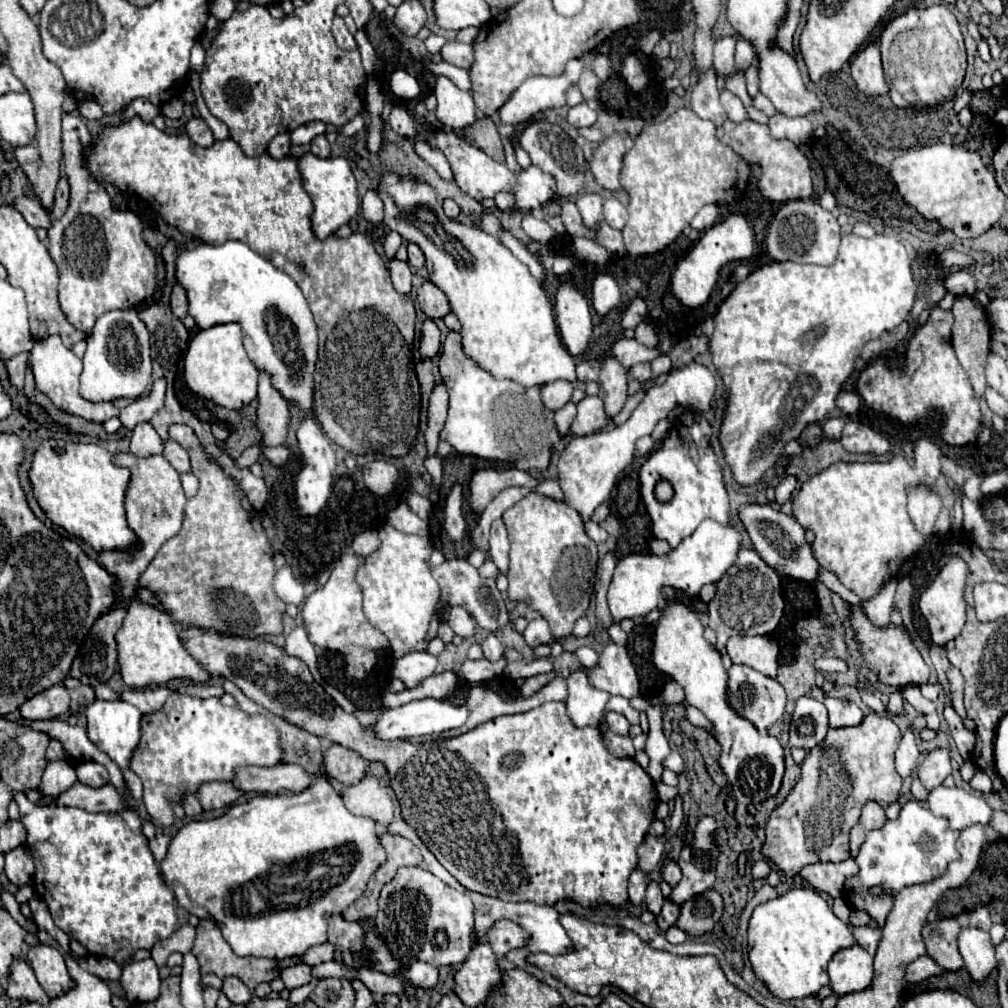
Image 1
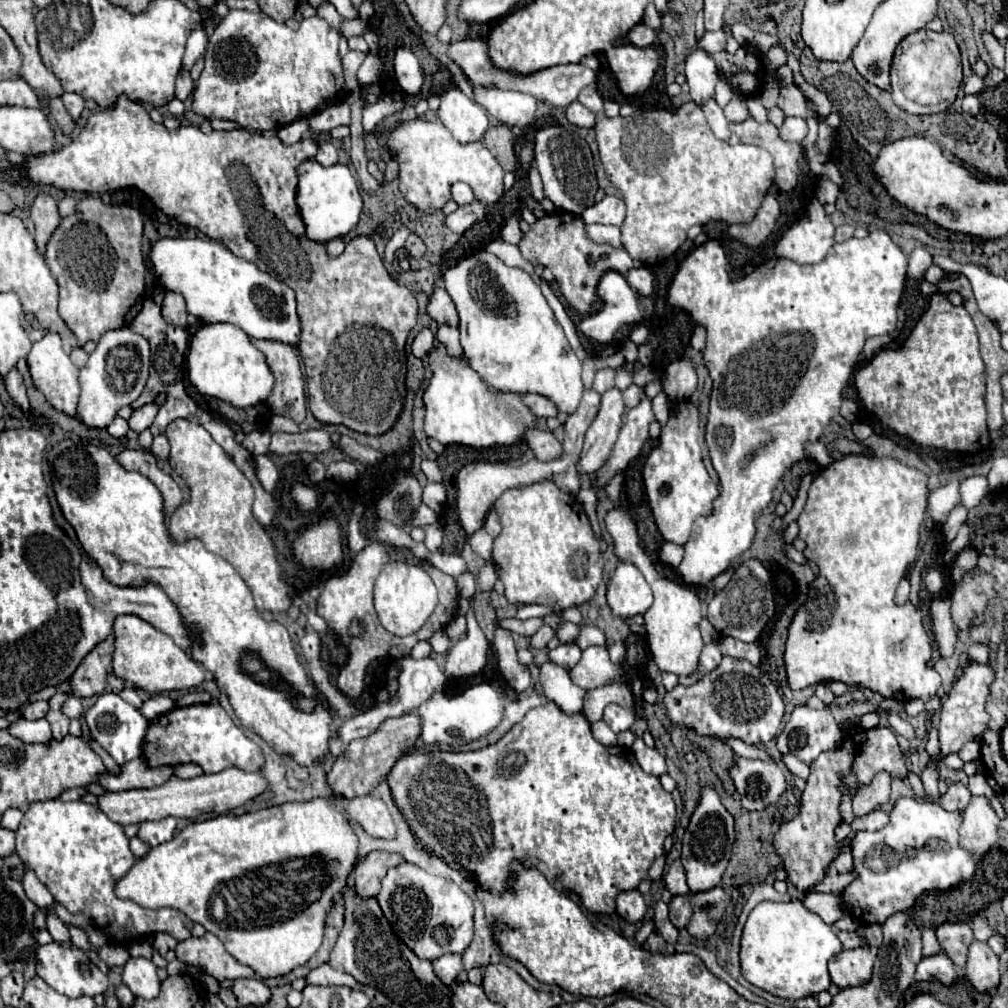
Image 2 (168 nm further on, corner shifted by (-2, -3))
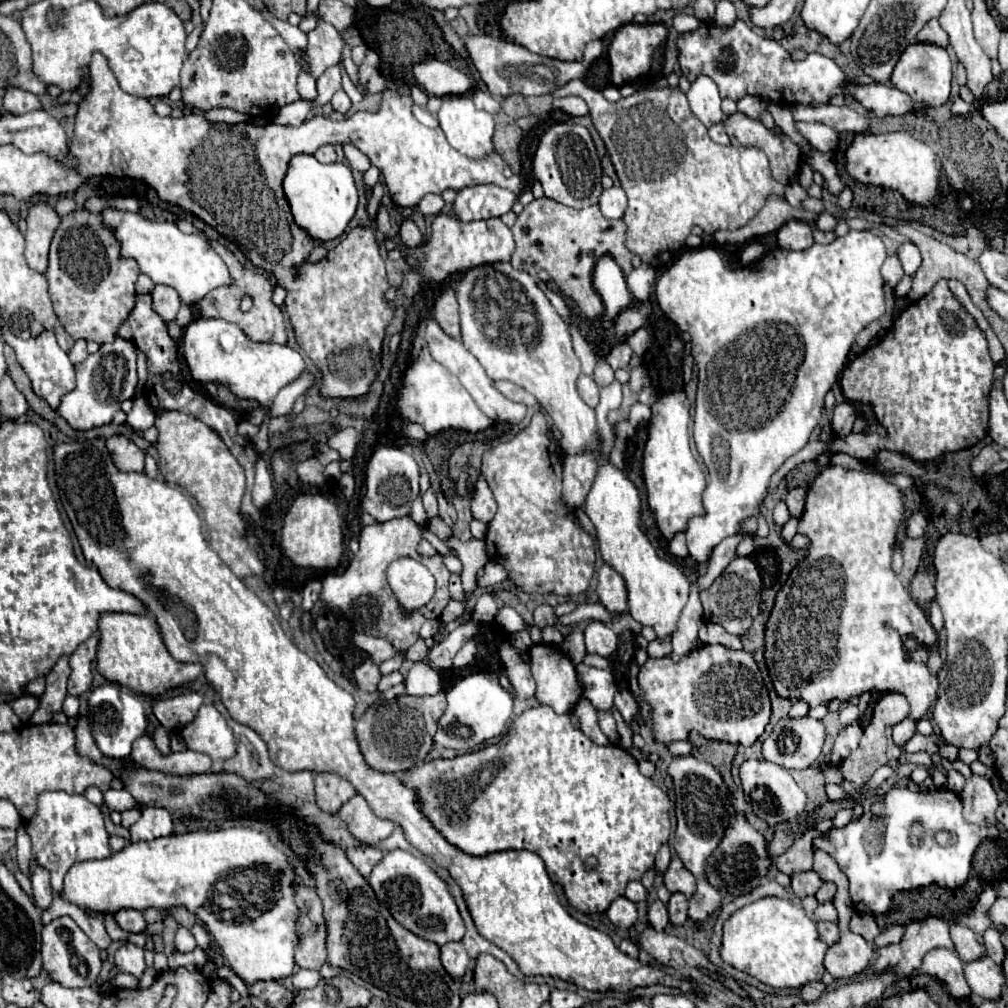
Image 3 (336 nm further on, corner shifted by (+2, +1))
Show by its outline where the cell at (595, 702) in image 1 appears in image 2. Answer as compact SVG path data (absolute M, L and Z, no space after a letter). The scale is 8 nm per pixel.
M545 661L541 665L539 681L541 681L541 687L543 687L543 695L549 701L553 701L563 713L573 715L573 713L581 713L583 711L585 689L577 687L571 681L567 669Z

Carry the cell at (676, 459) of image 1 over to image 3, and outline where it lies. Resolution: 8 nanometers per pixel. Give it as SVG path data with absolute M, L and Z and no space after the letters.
M673 391L659 397L651 405L651 421L649 421L649 439L643 453L643 481L647 487L649 507L655 515L659 531L673 539L679 531L685 531L687 519L693 515L703 515L701 495L705 491L706 467L693 456L689 439L689 422L691 409L685 391Z

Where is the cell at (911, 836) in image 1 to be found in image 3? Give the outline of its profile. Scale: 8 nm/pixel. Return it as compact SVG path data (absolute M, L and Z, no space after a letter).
M893 787L885 793L885 799L881 803L875 803L859 821L851 821L843 829L831 829L829 839L819 837L813 841L813 847L829 853L837 861L841 871L847 875L853 909L857 913L881 915L891 909L893 897L901 891L911 891L933 883L949 889L965 885L977 845L983 839L995 835L999 835L997 827L981 827L967 823L961 815L961 801L957 793L949 789L913 793L907 787Z

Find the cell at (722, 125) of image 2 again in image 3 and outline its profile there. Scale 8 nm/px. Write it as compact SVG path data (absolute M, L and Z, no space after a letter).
M715 123L709 127L709 137L715 141L715 143L721 143L721 145L729 145L729 137L723 129L723 123Z

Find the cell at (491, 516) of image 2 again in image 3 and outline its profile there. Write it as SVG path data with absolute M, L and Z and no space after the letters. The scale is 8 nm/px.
M479 477L475 481L475 489L473 489L473 495L471 495L471 511L473 511L473 517L483 521L483 523L489 523L495 517L497 503L495 503L493 493L487 487L483 477Z

